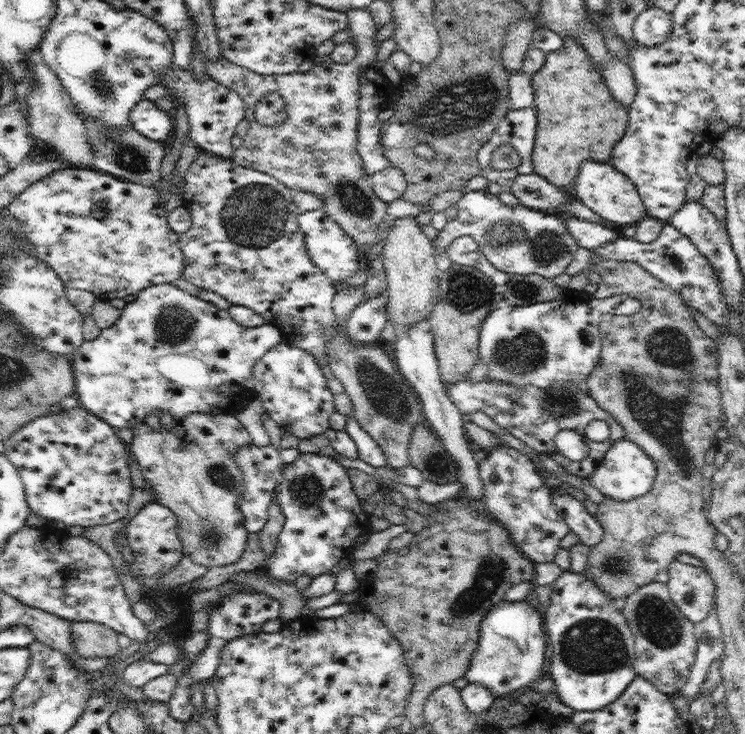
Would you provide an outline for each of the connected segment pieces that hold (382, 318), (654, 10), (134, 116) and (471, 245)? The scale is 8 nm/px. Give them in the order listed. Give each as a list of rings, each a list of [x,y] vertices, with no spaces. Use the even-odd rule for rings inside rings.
[[[380,293],[376,297],[372,297],[358,305],[351,313],[348,318],[347,324],[344,326],[344,331],[354,341],[358,343],[366,343],[369,345],[370,342],[376,342],[380,340],[380,334],[384,326],[386,326],[387,321],[387,311],[385,310],[385,304],[387,303],[387,293]]]
[[[656,5],[644,9],[633,26],[633,35],[640,45],[654,46],[663,43],[672,35],[671,13]]]
[[[142,99],[130,110],[129,122],[134,131],[149,140],[163,141],[171,137],[173,112],[164,112],[157,108],[154,101]]]
[[[459,236],[447,249],[447,256],[454,264],[477,268],[497,285],[507,284],[509,274],[498,270],[479,250],[478,244],[471,236]]]

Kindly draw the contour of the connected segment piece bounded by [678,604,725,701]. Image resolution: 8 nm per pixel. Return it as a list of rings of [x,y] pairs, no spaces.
[[[716,604],[706,619],[694,625],[694,635],[698,641],[695,662],[686,684],[678,692],[690,701],[700,692],[712,662],[722,658],[725,650],[724,638],[717,620]]]

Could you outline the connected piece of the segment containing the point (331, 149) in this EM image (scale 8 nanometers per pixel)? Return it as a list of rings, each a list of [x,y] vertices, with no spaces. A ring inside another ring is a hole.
[[[363,8],[348,9],[348,24],[352,36],[356,37],[357,55],[346,64],[327,62],[315,64],[307,72],[294,71],[290,74],[259,75],[247,68],[230,62],[226,57],[216,61],[205,61],[206,74],[209,78],[235,90],[246,104],[245,119],[250,123],[250,129],[243,137],[242,146],[234,150],[231,160],[237,166],[252,168],[272,176],[282,182],[289,189],[298,189],[320,195],[324,199],[324,211],[336,220],[336,223],[350,235],[358,246],[358,268],[368,270],[370,260],[367,258],[366,249],[377,244],[376,229],[388,214],[388,203],[380,200],[372,191],[370,177],[366,176],[363,160],[357,152],[358,120],[360,102],[360,72],[365,66],[372,66],[378,55],[378,42],[373,36],[380,28],[376,28],[374,18],[370,12]],[[278,92],[287,110],[286,121],[281,126],[263,126],[254,117],[255,107],[262,95]]]

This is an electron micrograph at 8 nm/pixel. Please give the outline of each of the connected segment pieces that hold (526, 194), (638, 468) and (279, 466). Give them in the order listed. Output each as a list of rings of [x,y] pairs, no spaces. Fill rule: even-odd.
[[[520,174],[509,187],[509,191],[518,198],[522,205],[531,209],[546,210],[554,208],[562,214],[560,205],[571,202],[575,198],[573,191],[555,188],[548,180],[534,174]]]
[[[626,438],[617,440],[610,445],[610,449],[605,452],[602,463],[596,465],[592,476],[585,479],[602,492],[606,499],[615,501],[626,501],[644,496],[654,485],[656,479],[656,466],[654,461],[646,454],[638,444]]]
[[[250,444],[238,449],[236,464],[244,474],[244,491],[242,491],[242,497],[238,499],[238,508],[244,516],[244,526],[248,532],[260,532],[268,520],[269,506],[272,502],[274,489],[278,486],[278,481],[282,479],[284,462],[272,444],[265,447]]]

